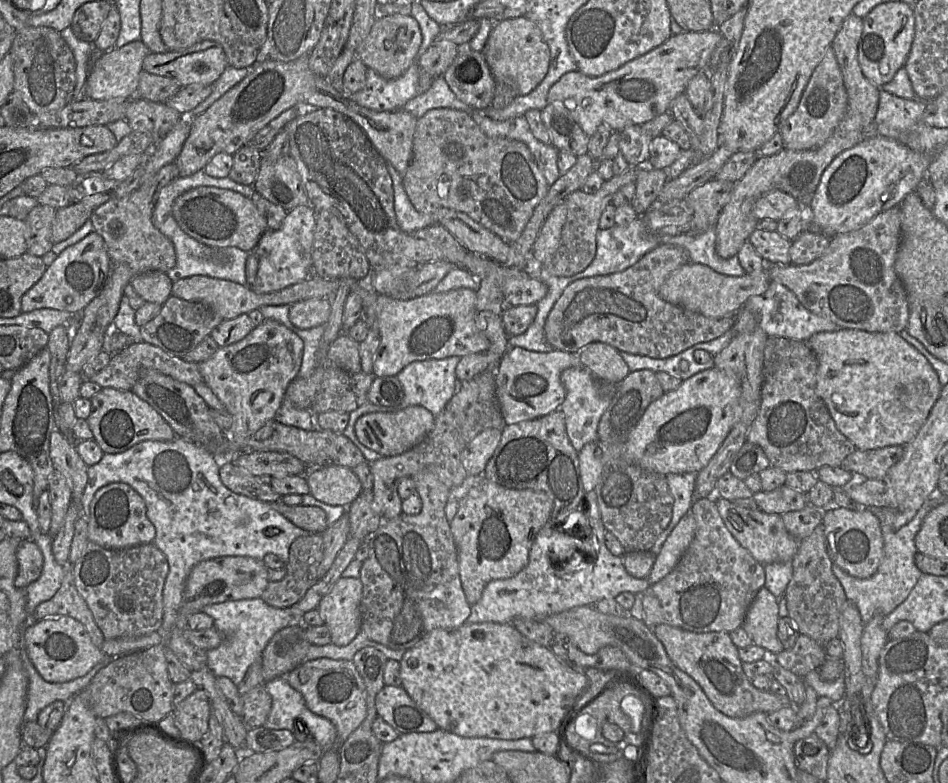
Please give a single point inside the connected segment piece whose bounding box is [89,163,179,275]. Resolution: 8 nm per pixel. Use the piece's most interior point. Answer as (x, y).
(126, 225)

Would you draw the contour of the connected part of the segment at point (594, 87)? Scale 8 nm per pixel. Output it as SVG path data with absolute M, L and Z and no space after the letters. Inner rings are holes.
M714 27L703 32L684 31L672 35L646 54L602 76L590 77L578 70L568 72L550 88L548 103L561 103L589 137L600 125L607 125L613 131L619 131L629 125L642 125L669 111L671 102L679 94L685 93L688 82L700 71L708 68L711 54L721 41L721 37L722 34Z

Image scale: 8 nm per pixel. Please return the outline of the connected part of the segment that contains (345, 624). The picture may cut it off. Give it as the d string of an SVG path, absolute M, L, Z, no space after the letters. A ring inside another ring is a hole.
M341 577L321 599L318 611L331 633L332 644L346 646L360 632L362 590L359 578Z

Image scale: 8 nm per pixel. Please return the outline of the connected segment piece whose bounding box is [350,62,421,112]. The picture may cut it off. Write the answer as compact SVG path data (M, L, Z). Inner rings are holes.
M416 62L395 79L386 79L375 70L367 69L364 88L351 94L350 99L376 112L403 110L409 100L421 94L419 78L420 68Z

